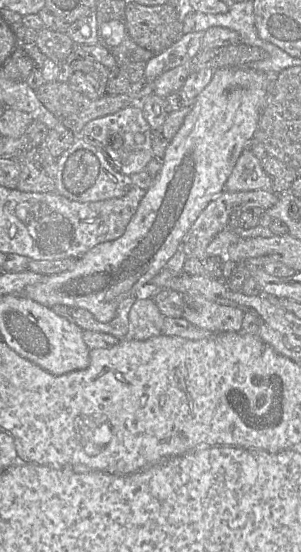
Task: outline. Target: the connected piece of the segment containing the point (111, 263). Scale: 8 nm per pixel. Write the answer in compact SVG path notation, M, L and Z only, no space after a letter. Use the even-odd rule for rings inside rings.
M223 67L216 69L213 72L213 77L210 83L203 89L203 91L190 103L190 111L186 115L183 124L176 133L176 135L169 141L166 148L164 157L162 159L162 168L158 175L153 179L152 185L146 190L145 196L139 203L139 206L132 216L129 224L126 227L124 234L118 239L103 242L96 245L79 258L77 258L74 266L61 273L47 275L43 279L33 285L29 285L20 292L20 294L44 305L47 307L53 307L55 305L66 305L71 307L83 308L88 310L98 321L107 323L111 321L115 315L119 304L126 298L135 293L140 293L150 289L150 283L152 279L160 273L166 266L169 259L176 253L181 247L188 231L198 218L200 213L205 209L209 202L217 195L225 190L225 184L230 176L238 158L242 152L248 147L250 141L254 137L254 132L257 128L261 113L267 103L267 96L270 93L270 81L274 80L274 74L267 74L260 70L252 68L232 68Z

